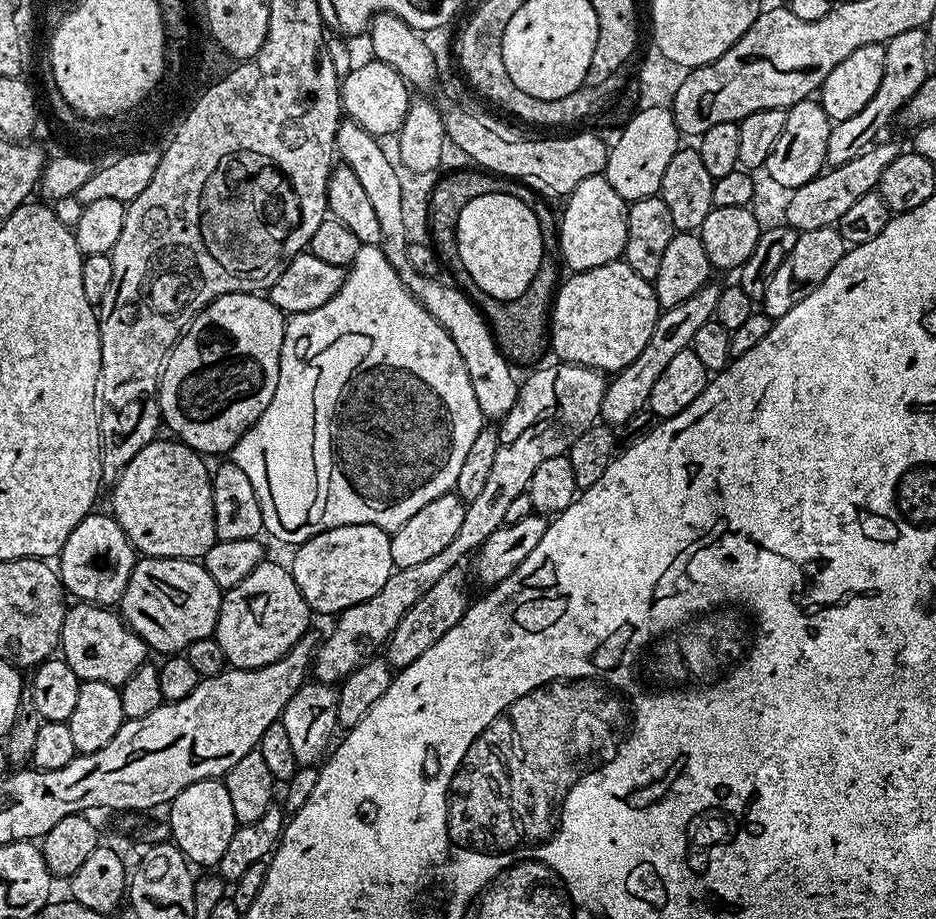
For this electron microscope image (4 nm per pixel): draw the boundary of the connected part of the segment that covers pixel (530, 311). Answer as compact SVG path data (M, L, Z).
M540 264L538 274L534 274L534 282L526 286L526 294L522 294L513 300L496 300L490 294L486 294L470 278L470 274L460 276L464 280L463 291L473 304L484 314L488 327L492 329L492 337L503 354L513 365L528 364L540 356L540 351L546 348L546 341L550 336L550 313L554 303L557 289L552 287L552 264Z

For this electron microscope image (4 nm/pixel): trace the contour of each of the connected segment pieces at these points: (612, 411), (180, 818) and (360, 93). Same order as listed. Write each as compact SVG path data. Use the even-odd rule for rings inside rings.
M709 282L703 288L698 289L686 302L678 302L678 306L665 308L661 311L658 322L654 326L654 334L650 334L650 342L642 349L642 354L630 362L621 372L615 373L607 381L602 406L600 407L600 420L609 426L625 424L634 414L645 411L648 408L650 390L658 383L658 377L662 370L666 370L667 364L682 350L692 347L694 333L702 327L707 320L716 315L718 298L720 297L721 285Z
M223 779L194 782L194 786L186 786L182 794L178 794L172 803L167 805L166 821L172 831L171 843L180 849L189 865L201 864L201 869L208 870L219 865L222 854L226 854L226 846L230 846L230 838L234 838L237 830L234 818L234 805L230 803L230 790L226 790Z
M368 58L365 64L357 63L343 77L340 85L342 112L347 119L358 122L358 126L362 126L362 130L371 136L385 138L391 132L392 135L399 133L403 126L410 103L408 92L410 93L409 85L400 77L398 70L386 66L386 62Z

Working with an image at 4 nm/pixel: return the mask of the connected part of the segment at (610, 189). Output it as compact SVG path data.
M607 175L591 176L586 178L586 182L578 182L575 190L566 197L565 204L568 205L564 208L564 216L562 212L558 220L558 252L563 263L565 265L568 263L572 272L585 272L591 268L606 266L610 262L623 257L624 247L626 246L629 201L623 200L618 194L618 190L614 190L614 186L610 186Z

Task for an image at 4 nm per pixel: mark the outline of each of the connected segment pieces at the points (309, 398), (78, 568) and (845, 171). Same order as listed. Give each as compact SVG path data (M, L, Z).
M361 244L358 250L358 258L347 269L344 284L338 290L338 294L334 294L334 298L330 298L330 302L318 306L318 310L293 312L287 317L284 325L280 369L278 370L278 386L274 390L274 398L270 398L270 406L266 406L262 418L258 418L258 422L254 422L251 430L233 446L230 460L231 463L238 466L238 470L243 470L246 478L250 478L250 486L254 486L254 494L258 494L258 506L262 510L262 518L264 519L264 532L267 535L272 535L276 540L281 540L284 544L299 546L307 542L311 536L317 536L326 530L337 528L338 526L346 526L347 524L373 524L379 528L386 529L391 534L397 528L401 528L407 520L414 518L414 514L418 514L418 510L422 510L422 506L426 506L426 502L434 502L434 498L444 496L447 492L455 489L458 482L458 473L462 471L462 461L466 458L474 438L478 438L481 428L485 427L485 424L484 416L478 410L478 398L474 398L474 386L470 386L470 374L466 374L466 362L462 362L462 354L458 354L458 346L454 346L450 334L446 334L444 327L410 295L408 288L400 281L400 275L388 265L388 259L384 257L383 247L374 244Z
M100 511L89 512L78 526L74 526L74 530L70 530L70 538L66 538L58 557L58 571L65 593L73 601L116 606L130 582L138 553L130 538L126 538L126 530L122 530L107 511Z
M873 143L854 158L850 158L850 162L829 167L810 182L791 189L784 214L787 224L799 233L839 225L842 214L846 214L846 209L853 202L858 202L862 194L877 191L886 166L890 166L890 162L894 162L894 158L902 151L901 145L880 143Z

